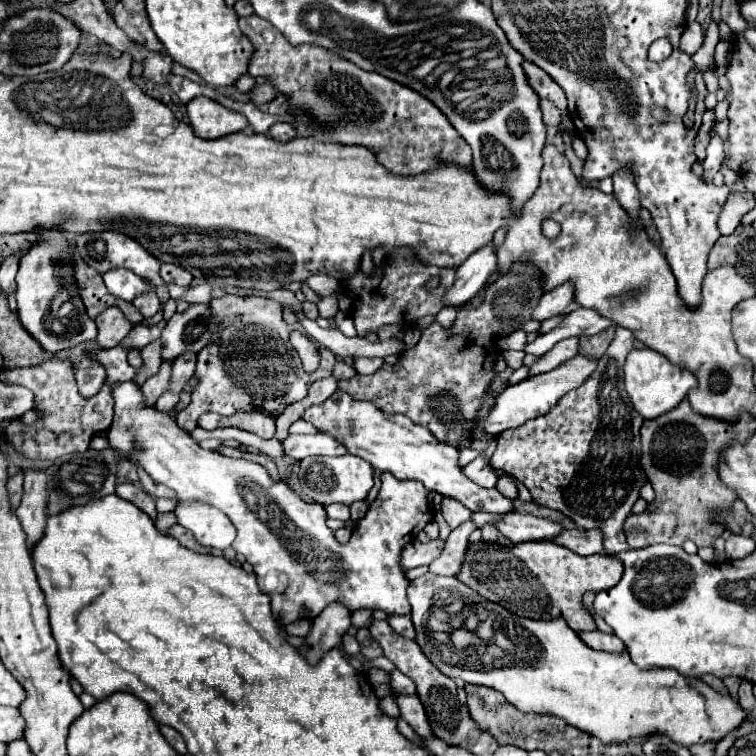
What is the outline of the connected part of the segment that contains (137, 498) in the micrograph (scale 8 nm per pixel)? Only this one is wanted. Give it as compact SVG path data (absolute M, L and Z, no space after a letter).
M125 482L125 484L119 484L119 486L117 486L117 494L119 494L119 496L123 496L125 500L133 502L133 504L135 504L137 508L141 508L143 512L149 512L151 520L153 520L153 522L157 522L155 500L153 500L153 498L151 498L147 492L143 492L141 488L137 488L135 484Z

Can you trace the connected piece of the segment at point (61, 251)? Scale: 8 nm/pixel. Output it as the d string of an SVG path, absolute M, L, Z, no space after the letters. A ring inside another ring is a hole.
M49 230L49 232L39 232L41 242L35 244L23 258L19 264L19 272L17 272L17 306L19 306L19 322L23 324L23 328L41 344L43 350L55 354L67 348L75 348L77 344L83 344L87 340L95 340L97 338L97 326L95 322L87 316L85 306L77 294L77 286L73 280L73 264L69 262L69 254L71 254L71 244L65 240L65 234L59 234L57 230ZM61 290L69 292L69 302L75 304L77 308L77 320L61 320L57 324L45 320L45 316L51 310L51 302L57 298L57 294Z

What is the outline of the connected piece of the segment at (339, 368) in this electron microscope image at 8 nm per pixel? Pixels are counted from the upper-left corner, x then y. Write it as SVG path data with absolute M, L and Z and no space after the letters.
M339 360L337 364L335 364L335 368L333 368L333 376L337 378L337 380L343 380L343 378L351 378L351 376L355 376L357 372L355 372L355 368L353 366L349 366L349 364L345 364L343 360Z

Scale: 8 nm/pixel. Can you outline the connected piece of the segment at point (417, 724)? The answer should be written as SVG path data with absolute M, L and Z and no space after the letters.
M399 694L397 696L397 706L401 710L401 718L421 736L421 738L431 738L431 728L427 726L427 716L425 716L425 710L419 702L419 698L413 694L413 696L405 696L405 694Z

